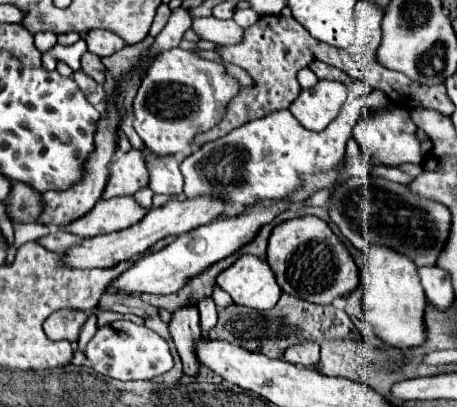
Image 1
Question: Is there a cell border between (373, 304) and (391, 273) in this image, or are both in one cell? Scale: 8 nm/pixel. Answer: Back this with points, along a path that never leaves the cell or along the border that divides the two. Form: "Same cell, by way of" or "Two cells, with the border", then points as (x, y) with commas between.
Same cell, by way of (381, 281)

